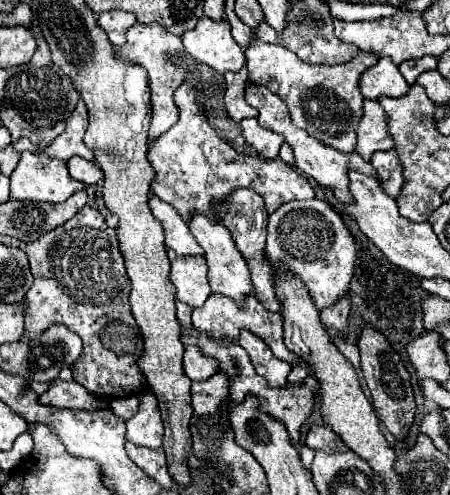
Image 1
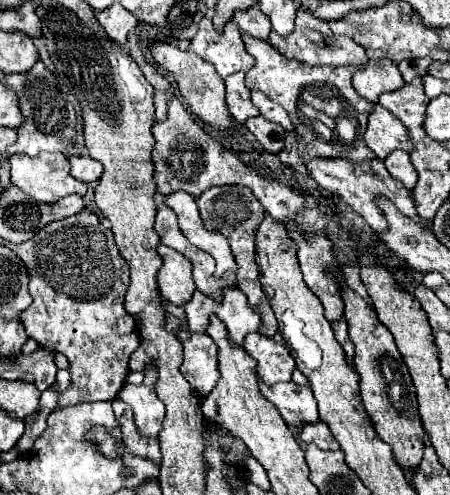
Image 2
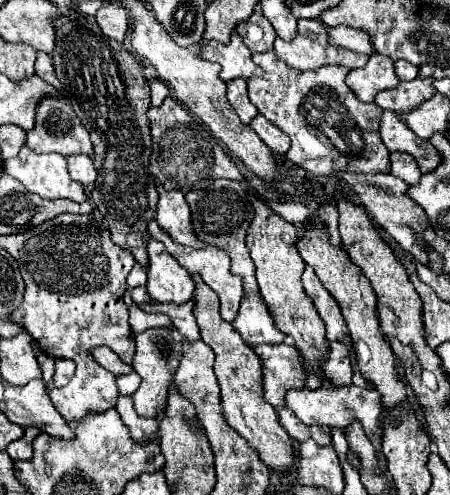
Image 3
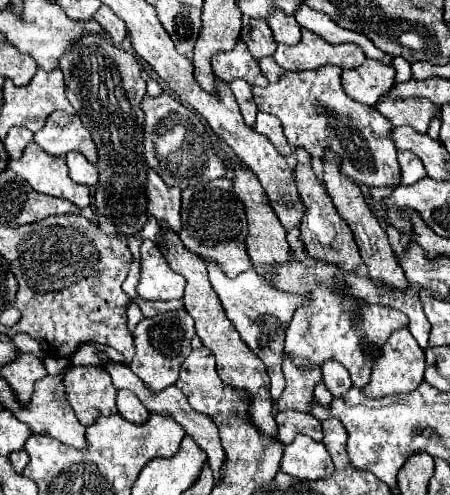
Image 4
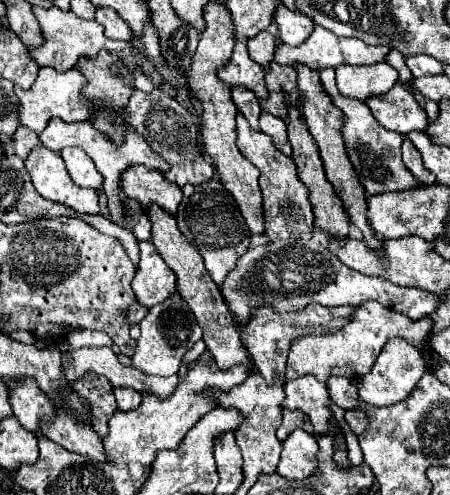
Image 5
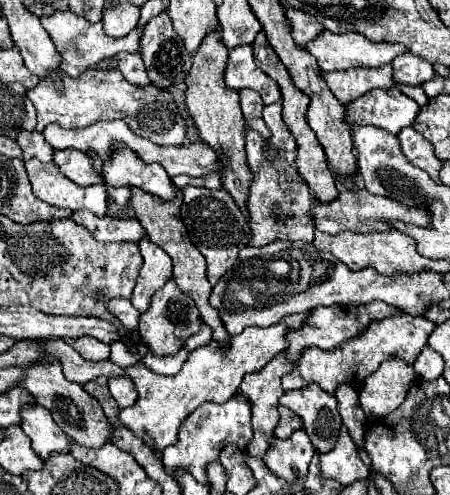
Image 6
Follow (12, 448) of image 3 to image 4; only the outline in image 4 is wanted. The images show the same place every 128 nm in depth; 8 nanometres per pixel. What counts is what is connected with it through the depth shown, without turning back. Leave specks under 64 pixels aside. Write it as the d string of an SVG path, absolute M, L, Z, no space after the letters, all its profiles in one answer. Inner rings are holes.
M20 450L20 452L12 452L10 454L10 464L12 464L12 468L14 468L14 472L22 472L24 470L24 466L28 464L28 454L24 452L24 450Z

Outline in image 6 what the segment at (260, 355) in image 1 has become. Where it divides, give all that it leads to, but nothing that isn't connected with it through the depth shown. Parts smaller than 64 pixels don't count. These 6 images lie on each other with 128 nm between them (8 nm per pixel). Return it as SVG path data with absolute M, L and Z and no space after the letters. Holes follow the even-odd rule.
M308 384L302 390L286 392L280 398L280 404L290 408L302 418L304 432L310 436L316 452L324 454L334 448L342 428L342 420L336 408L338 402L334 396L328 396L322 388L316 388L316 384ZM316 420L318 420L318 430L316 430Z

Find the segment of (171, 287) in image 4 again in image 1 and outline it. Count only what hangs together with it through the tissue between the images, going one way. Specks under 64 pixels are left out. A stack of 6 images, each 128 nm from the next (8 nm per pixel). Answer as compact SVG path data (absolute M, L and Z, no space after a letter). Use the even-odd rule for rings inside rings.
M168 250L168 258L172 266L168 278L176 288L176 300L192 308L202 306L210 294L206 260L202 256L178 256L172 250Z

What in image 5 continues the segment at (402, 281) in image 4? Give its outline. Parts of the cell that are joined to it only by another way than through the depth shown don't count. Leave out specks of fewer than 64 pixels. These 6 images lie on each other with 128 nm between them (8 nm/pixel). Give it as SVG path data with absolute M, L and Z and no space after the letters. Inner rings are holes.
M292 64L292 68L296 70L298 76L298 90L300 90L300 104L302 104L302 114L304 120L308 124L308 130L312 134L312 138L316 140L318 148L320 148L320 156L324 162L324 170L328 180L332 182L332 186L336 188L336 194L340 196L340 200L344 202L344 208L352 220L352 224L356 224L362 232L364 232L364 242L370 248L380 248L382 240L370 230L368 222L366 222L366 192L364 186L358 180L358 174L354 170L354 166L348 160L348 152L344 146L344 138L342 138L342 124L344 124L344 112L340 112L340 108L334 106L332 98L328 96L328 92L324 90L324 86L320 84L320 74L312 68L308 68L306 64Z

